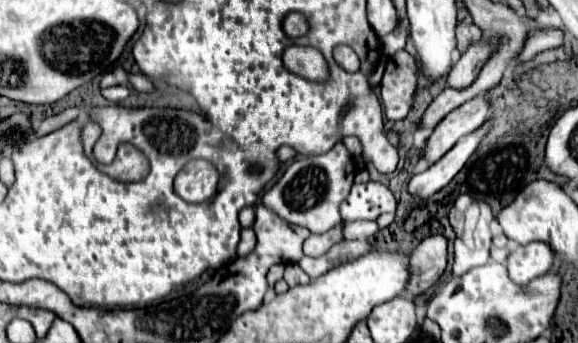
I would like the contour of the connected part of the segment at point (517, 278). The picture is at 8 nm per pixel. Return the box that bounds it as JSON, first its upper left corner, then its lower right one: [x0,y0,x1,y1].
[508,242,554,286]

